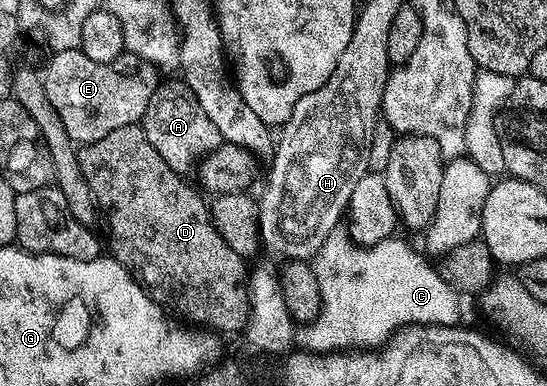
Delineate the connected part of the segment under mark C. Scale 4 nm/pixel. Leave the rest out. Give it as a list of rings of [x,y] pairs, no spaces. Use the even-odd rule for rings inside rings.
[[[337,229],[330,233],[330,237],[326,237],[326,241],[322,241],[322,245],[318,249],[318,253],[311,260],[310,266],[313,273],[318,277],[318,289],[322,289],[322,309],[320,315],[303,328],[304,332],[297,334],[294,339],[295,346],[307,351],[315,351],[317,353],[335,353],[345,351],[347,349],[374,349],[379,345],[383,345],[396,334],[402,327],[411,327],[414,323],[438,323],[447,327],[455,327],[461,322],[460,319],[460,300],[461,296],[457,290],[445,281],[440,275],[439,270],[434,266],[431,267],[414,248],[408,243],[403,243],[399,237],[384,239],[380,243],[371,245],[361,245],[353,240],[351,234],[347,230]]]

